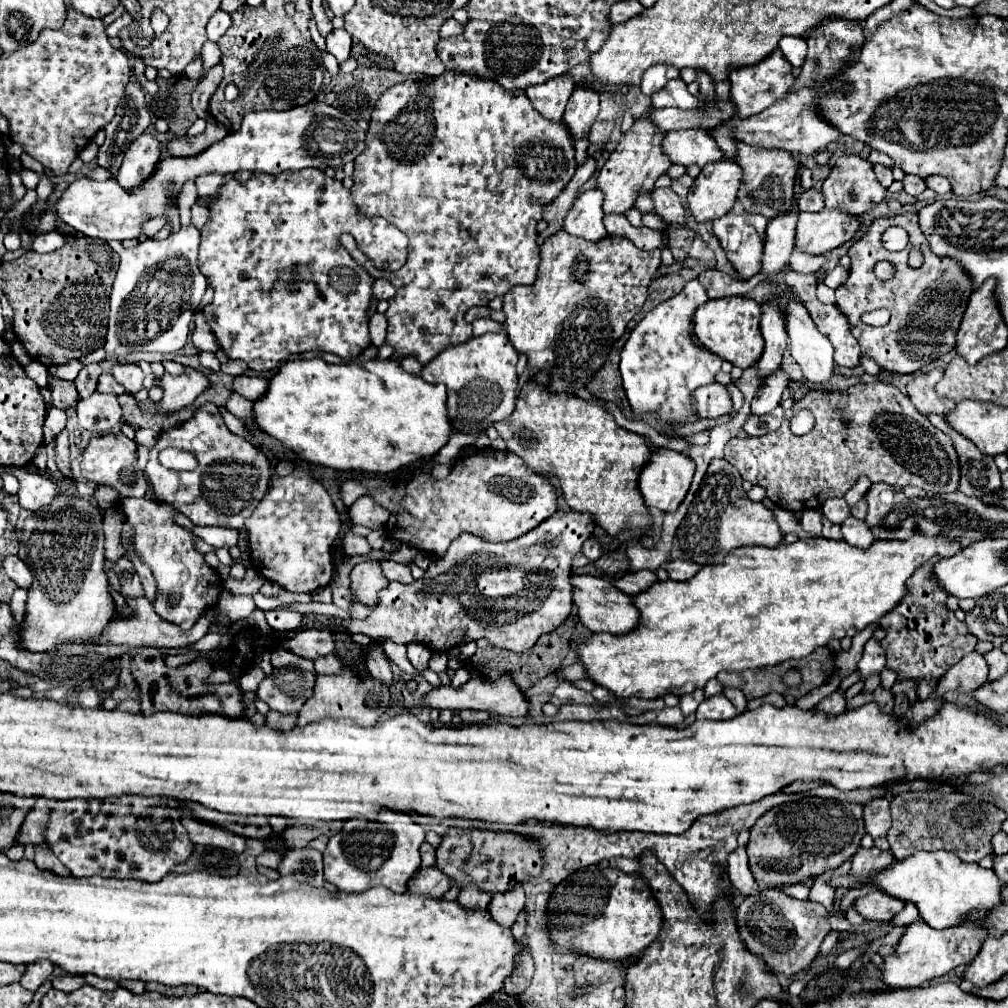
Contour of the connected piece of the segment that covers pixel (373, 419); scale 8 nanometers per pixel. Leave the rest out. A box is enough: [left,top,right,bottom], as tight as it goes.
[253,358,451,474]

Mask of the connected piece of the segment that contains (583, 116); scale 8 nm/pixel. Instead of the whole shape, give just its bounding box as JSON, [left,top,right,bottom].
[563,84,599,140]

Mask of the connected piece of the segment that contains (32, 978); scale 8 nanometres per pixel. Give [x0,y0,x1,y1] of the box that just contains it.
[21,960,53,992]

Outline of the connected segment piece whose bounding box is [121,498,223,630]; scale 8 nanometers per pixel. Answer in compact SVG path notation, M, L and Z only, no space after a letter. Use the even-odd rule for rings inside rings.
M121 498L121 504L125 508L127 522L135 528L135 540L133 540L135 552L147 566L151 566L157 580L157 596L153 602L155 612L165 622L177 624L183 630L193 628L199 616L209 606L213 606L217 596L221 594L223 584L219 574L211 570L205 564L203 554L195 550L193 546L195 534L173 522L173 516L177 514L173 506L147 498Z

